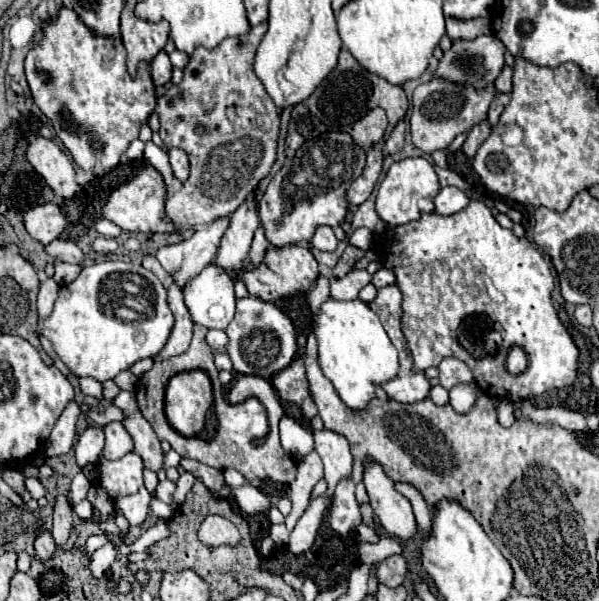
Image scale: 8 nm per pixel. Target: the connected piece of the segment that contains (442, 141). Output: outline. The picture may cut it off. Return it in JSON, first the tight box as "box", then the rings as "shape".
{"box":[411,78,495,154],"shape":[[[433,78],[425,84],[419,84],[413,92],[413,114],[411,114],[411,136],[413,144],[423,152],[431,154],[435,150],[447,150],[453,138],[461,132],[469,132],[477,122],[487,118],[491,100],[495,98],[495,88],[477,92],[475,88],[457,86],[441,78]]]}

